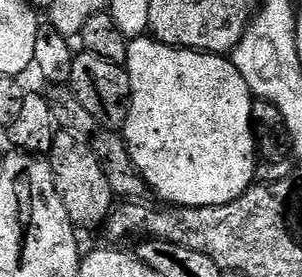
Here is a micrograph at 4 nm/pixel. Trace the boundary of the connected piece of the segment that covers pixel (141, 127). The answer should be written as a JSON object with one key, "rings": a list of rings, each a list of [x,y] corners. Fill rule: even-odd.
{"rings":[[[139,38],[128,43],[128,58],[125,70],[130,75],[130,113],[120,129],[120,135],[128,146],[128,154],[138,173],[146,179],[147,189],[159,196],[159,201],[170,206],[184,208],[207,208],[232,202],[244,195],[247,188],[255,183],[254,168],[256,165],[256,133],[252,123],[252,106],[254,100],[250,88],[244,82],[240,70],[236,70],[233,59],[226,56],[213,56],[211,52],[193,52],[191,48],[173,48],[153,38]]]}

